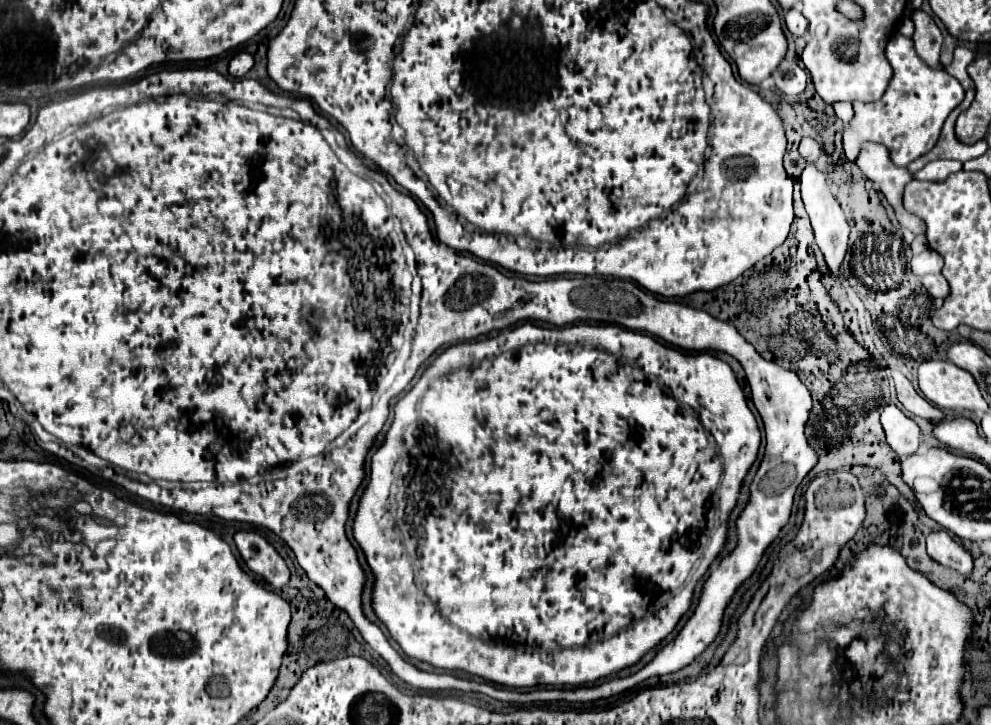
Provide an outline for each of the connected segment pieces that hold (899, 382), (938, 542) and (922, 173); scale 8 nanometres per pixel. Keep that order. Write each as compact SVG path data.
M892 372L892 378L896 382L896 394L898 394L898 400L902 402L902 406L916 414L916 416L922 416L926 420L932 420L932 422L938 422L944 418L944 412L936 406L932 406L928 400L924 400L922 396L918 396L918 392L914 390L912 382L900 374L900 372Z
M946 530L932 532L926 538L926 544L928 544L928 554L942 566L948 566L960 574L972 572L974 568L972 554L968 550L962 550L962 546L954 542L954 538L946 536Z
M936 160L936 162L928 162L922 170L918 170L918 172L914 174L914 178L940 182L940 180L944 180L948 174L958 172L960 168L962 168L962 164L956 162L956 160Z

